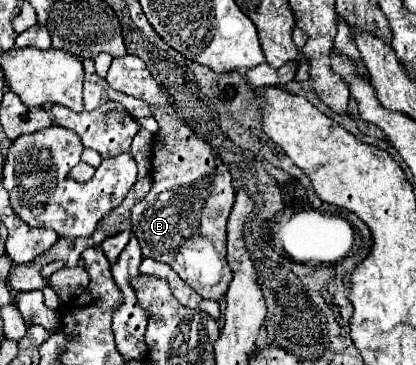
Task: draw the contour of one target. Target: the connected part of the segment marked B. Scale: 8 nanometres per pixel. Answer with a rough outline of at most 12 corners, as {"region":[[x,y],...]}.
{"region":[[143,59],[107,83],[159,123],[153,185],[131,207],[143,257],[221,301],[235,191]]}

